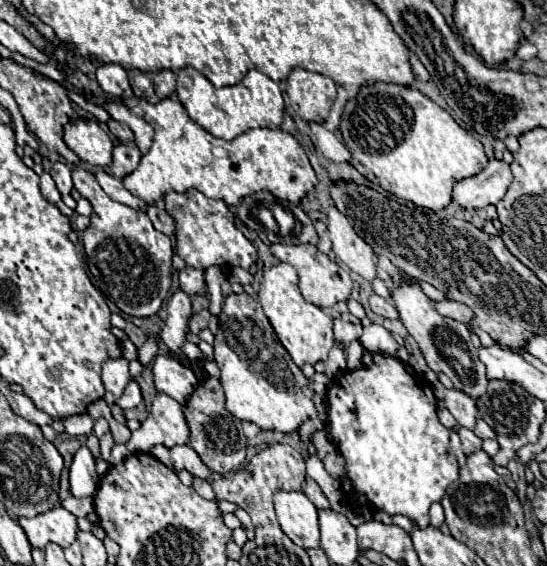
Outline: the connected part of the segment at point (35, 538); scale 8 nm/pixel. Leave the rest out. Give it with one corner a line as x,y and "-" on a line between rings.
62,506
52,508
34,518
20,518
18,524
26,532
32,548
44,548
48,542
66,548
76,540
78,532
76,516
64,510

